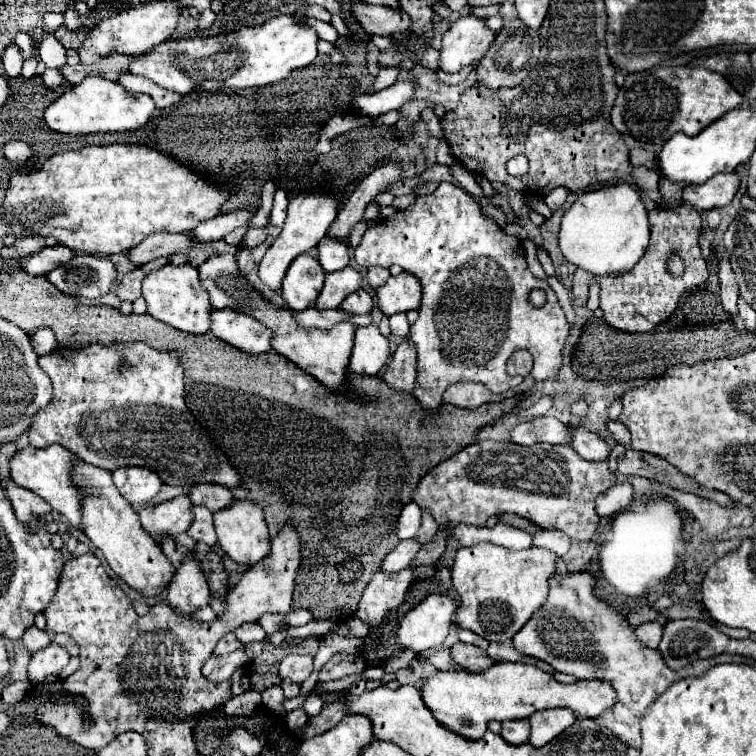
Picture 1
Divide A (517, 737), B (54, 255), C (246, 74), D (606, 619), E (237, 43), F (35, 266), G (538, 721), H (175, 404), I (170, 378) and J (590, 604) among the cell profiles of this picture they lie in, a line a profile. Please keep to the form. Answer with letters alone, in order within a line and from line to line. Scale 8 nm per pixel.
A
B F
C E
D J
G
H I

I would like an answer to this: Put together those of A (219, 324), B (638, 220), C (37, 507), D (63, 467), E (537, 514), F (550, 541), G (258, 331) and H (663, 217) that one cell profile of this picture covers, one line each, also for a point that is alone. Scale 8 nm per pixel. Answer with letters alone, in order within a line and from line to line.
A G
B
C
D
E
F
H

